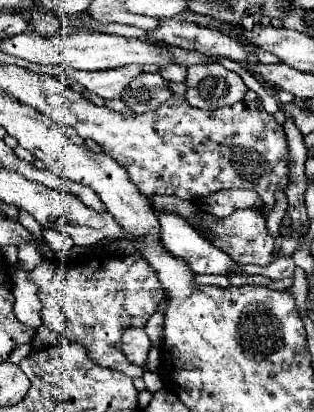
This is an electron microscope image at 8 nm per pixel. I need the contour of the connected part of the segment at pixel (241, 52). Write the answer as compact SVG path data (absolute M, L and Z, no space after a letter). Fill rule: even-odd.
M166 19L160 21L160 27L156 31L148 31L148 33L170 45L196 49L204 55L222 55L240 65L248 65L248 47L242 45L238 39L212 27L200 27L188 21Z

